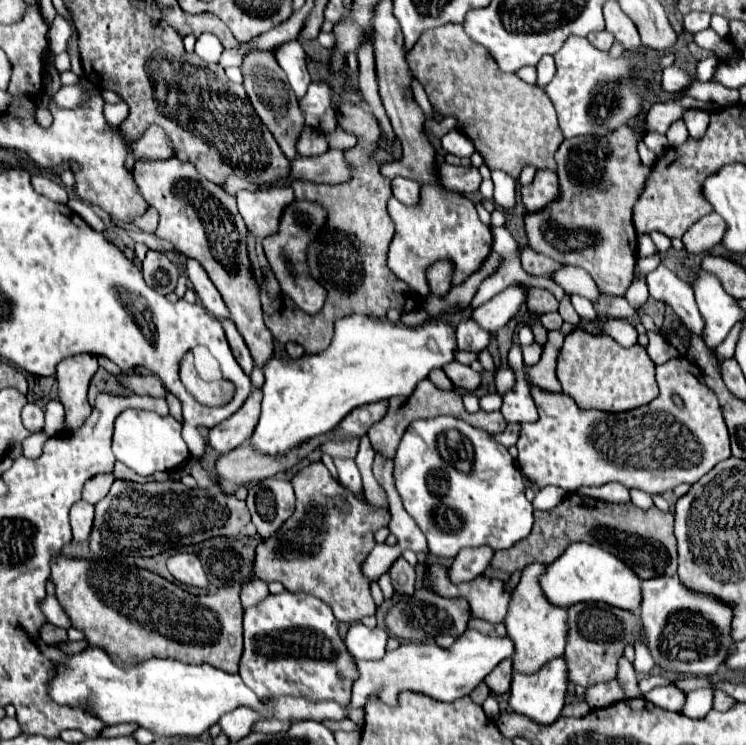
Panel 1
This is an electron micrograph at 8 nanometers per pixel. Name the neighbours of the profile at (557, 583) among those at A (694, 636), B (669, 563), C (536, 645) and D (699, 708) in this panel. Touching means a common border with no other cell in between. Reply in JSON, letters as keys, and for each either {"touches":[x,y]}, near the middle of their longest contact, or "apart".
{"A":{"touches":[641,596]},"B":{"touches":[605,550]},"C":{"touches":[545,593]},"D":"apart"}

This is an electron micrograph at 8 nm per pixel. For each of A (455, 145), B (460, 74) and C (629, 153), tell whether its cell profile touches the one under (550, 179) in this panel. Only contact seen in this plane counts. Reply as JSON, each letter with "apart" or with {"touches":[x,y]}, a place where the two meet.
{"A":"apart","B":{"touches":[546,167]},"C":{"touches":[551,199]}}

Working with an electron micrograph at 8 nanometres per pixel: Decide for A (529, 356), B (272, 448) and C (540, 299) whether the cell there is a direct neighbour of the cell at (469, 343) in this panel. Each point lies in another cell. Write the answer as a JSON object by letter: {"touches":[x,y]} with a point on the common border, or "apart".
{"A":"apart","B":{"touches":[456,339]},"C":"apart"}

